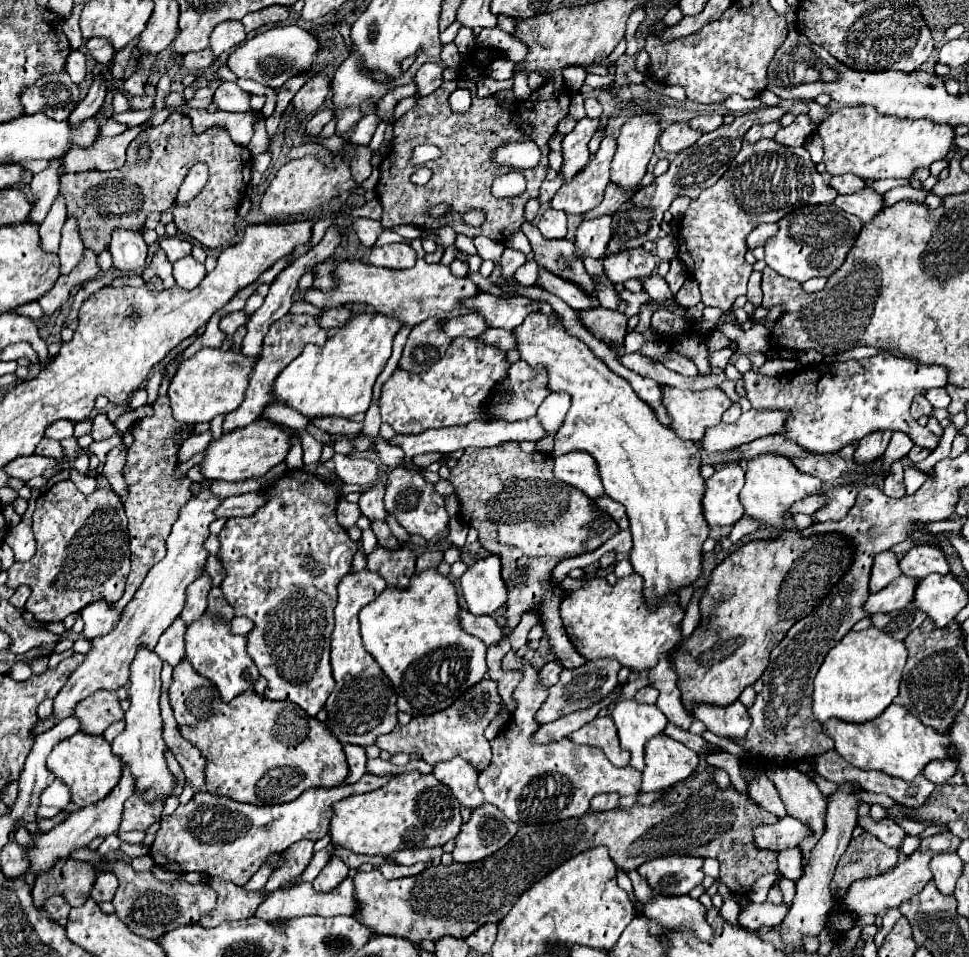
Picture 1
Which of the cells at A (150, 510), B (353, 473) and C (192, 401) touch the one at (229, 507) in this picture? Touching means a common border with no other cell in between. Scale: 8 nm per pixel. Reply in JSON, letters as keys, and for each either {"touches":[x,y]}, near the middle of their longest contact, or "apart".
{"A":"apart","B":"apart","C":"apart"}

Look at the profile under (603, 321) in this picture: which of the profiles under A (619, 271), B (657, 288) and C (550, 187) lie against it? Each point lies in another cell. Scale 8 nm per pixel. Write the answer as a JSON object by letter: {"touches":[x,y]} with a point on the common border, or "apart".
{"A":"apart","B":"apart","C":"apart"}

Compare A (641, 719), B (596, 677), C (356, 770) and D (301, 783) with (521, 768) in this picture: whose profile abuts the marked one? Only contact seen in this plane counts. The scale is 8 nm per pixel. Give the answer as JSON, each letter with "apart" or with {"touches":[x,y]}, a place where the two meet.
{"A":{"touches":[635,768]},"B":{"touches":[539,705]},"C":"apart","D":"apart"}

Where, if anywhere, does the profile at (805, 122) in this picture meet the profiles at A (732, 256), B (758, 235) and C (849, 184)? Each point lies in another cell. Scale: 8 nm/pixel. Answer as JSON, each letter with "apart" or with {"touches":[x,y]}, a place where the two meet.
{"A":{"touches":[787,145]},"B":"apart","C":"apart"}

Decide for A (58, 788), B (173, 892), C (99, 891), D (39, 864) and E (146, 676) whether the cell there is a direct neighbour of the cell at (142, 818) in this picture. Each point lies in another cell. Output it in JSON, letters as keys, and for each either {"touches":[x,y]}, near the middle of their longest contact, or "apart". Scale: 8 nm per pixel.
{"A":"apart","B":"apart","C":"apart","D":{"touches":[122,810]},"E":{"touches":[152,800]}}

